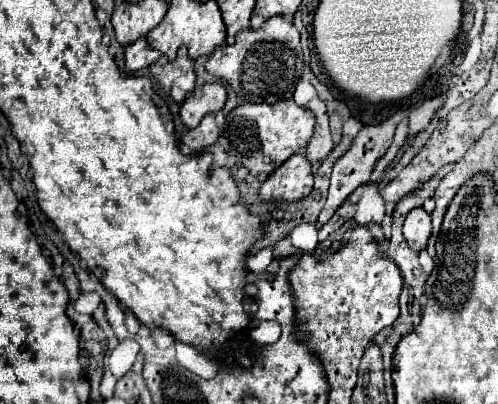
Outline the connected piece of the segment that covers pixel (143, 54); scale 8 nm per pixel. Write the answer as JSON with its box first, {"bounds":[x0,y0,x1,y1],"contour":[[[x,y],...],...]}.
{"bounds":[125,37,162,71],"contour":[[[141,37],[133,41],[129,47],[125,47],[125,69],[137,71],[148,67],[161,58],[162,54],[147,45],[147,39]]]}

